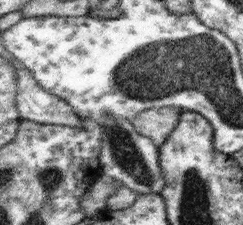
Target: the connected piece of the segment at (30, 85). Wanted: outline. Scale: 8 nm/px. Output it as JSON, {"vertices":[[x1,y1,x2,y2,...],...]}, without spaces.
{"vertices":[[24,64,16,68,20,82,18,83,18,108,22,113,24,120,33,120,42,124,68,125,82,128,84,118,81,117,74,105,71,105,66,99,51,93,37,78,32,69]]}

